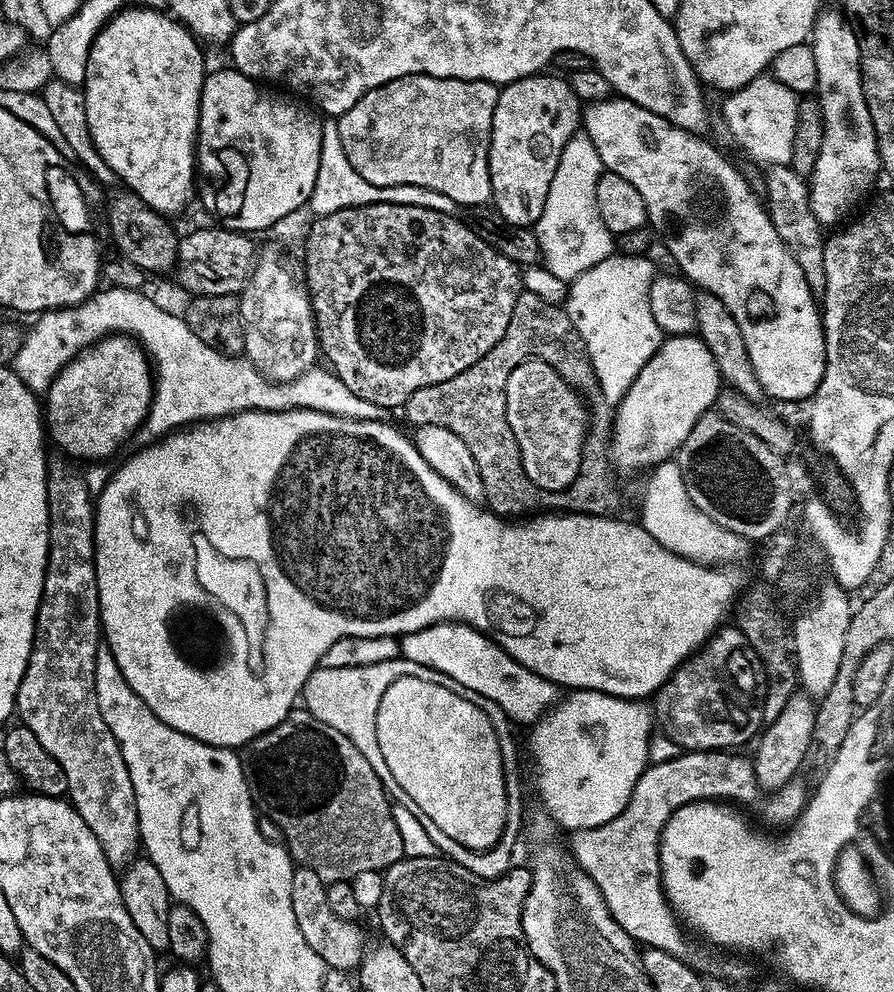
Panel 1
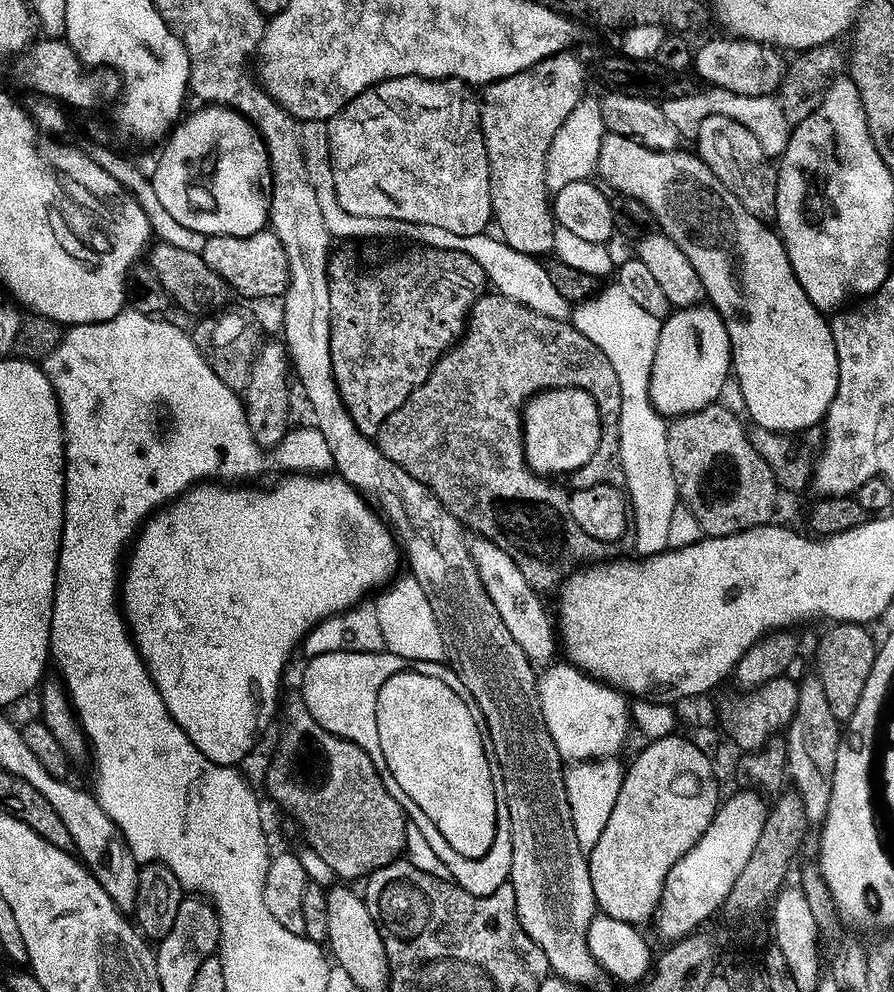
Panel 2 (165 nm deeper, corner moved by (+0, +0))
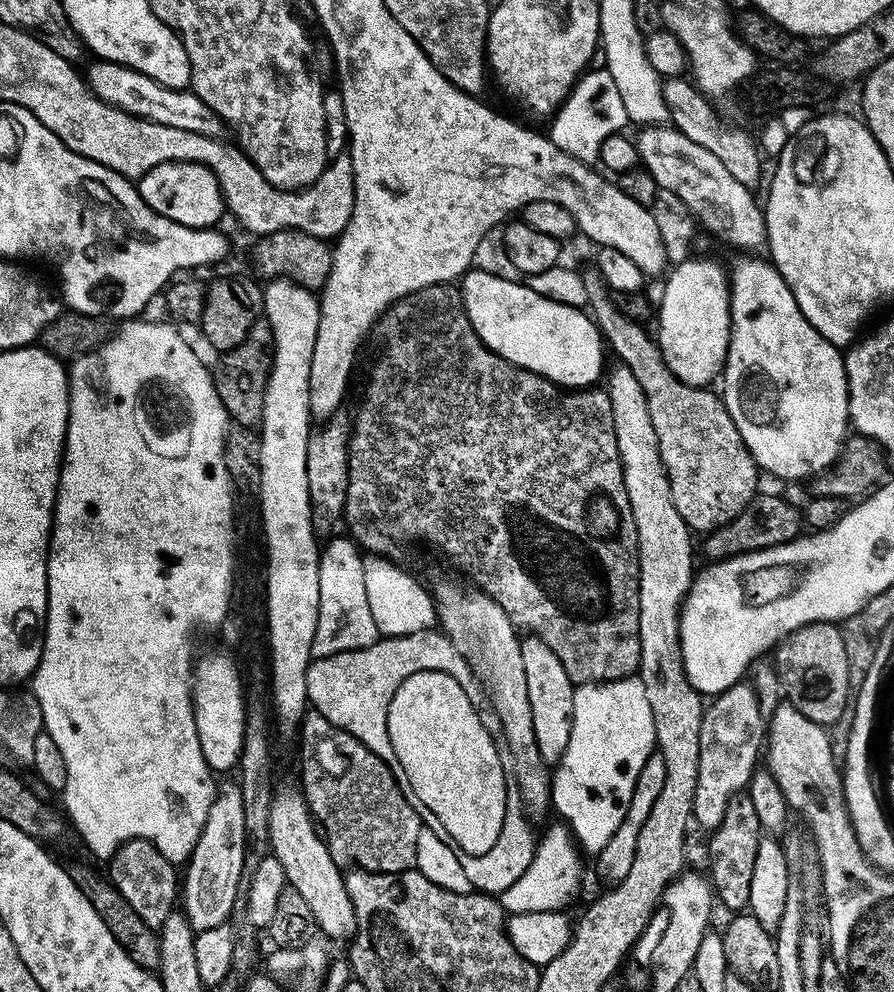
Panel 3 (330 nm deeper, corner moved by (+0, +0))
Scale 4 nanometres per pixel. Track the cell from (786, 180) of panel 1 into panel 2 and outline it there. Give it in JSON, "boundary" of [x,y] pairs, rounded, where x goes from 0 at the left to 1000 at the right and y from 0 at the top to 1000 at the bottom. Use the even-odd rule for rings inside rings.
{"boundary":[[[794,117],[784,122],[777,130],[776,136],[779,136],[780,143],[783,144],[783,149],[781,148],[782,156],[787,158],[787,162],[792,164],[794,171],[799,171],[801,178],[803,178],[827,202],[832,204],[834,210],[839,212],[839,216],[851,220],[862,219],[868,213],[868,179],[870,169],[858,154],[855,153],[852,143],[848,141],[839,130],[832,127],[830,123],[822,122],[821,119]]]}

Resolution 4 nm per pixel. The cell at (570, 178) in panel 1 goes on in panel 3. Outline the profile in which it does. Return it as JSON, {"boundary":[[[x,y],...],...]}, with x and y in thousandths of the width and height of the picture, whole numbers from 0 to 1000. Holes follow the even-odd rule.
{"boundary":[[[679,70],[654,72],[644,84],[630,105],[619,116],[620,123],[613,138],[631,154],[657,166],[663,166],[671,156],[673,143],[680,137],[692,134],[704,122],[698,104]]]}

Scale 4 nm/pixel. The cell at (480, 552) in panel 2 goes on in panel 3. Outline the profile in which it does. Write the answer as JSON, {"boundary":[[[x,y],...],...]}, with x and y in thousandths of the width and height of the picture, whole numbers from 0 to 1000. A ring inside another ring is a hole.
{"boundary":[[[600,651],[597,654],[592,654],[588,662],[592,664],[591,672],[587,673],[589,703],[596,721],[601,754],[607,767],[625,767],[635,757],[635,745],[642,741],[640,736],[640,717],[644,711],[642,691],[630,674],[628,666],[615,656]]]}

